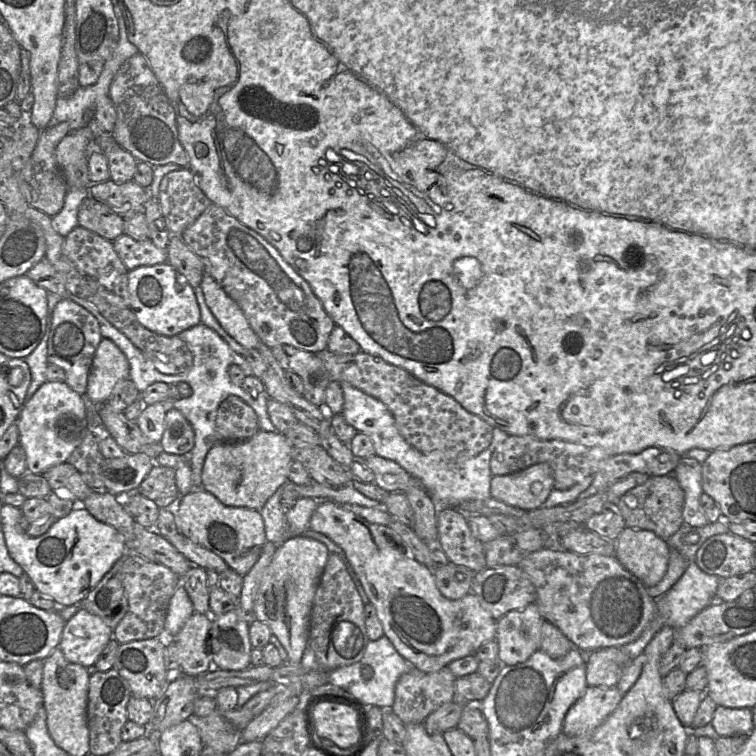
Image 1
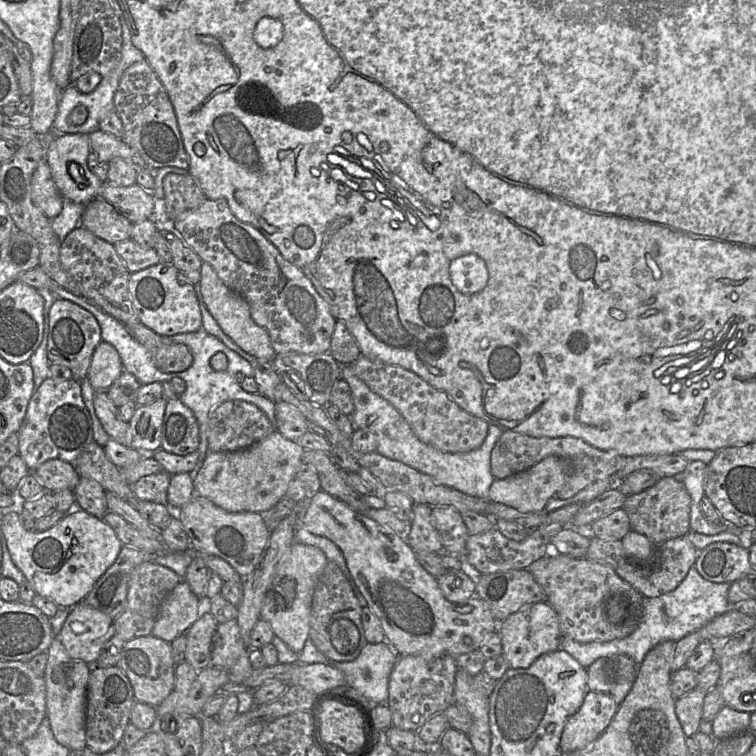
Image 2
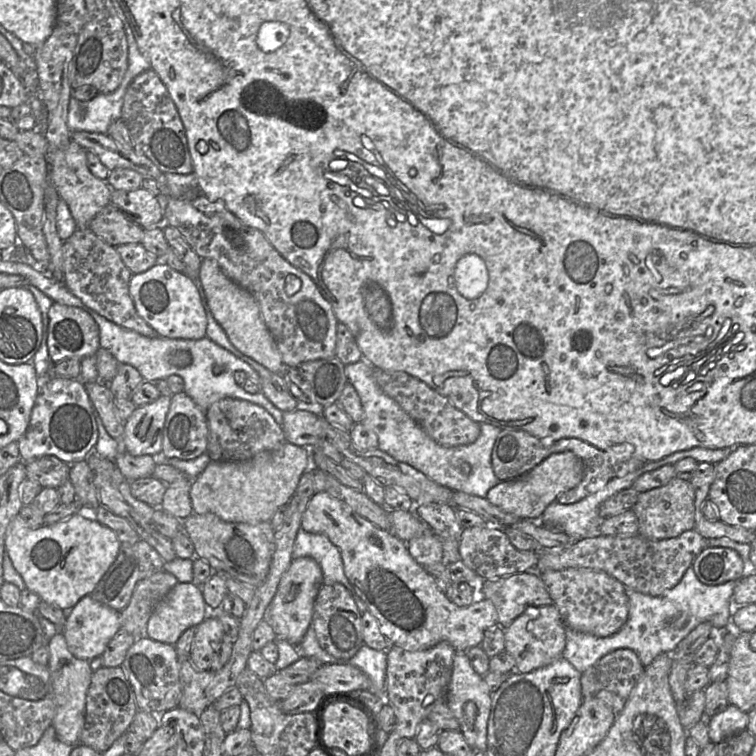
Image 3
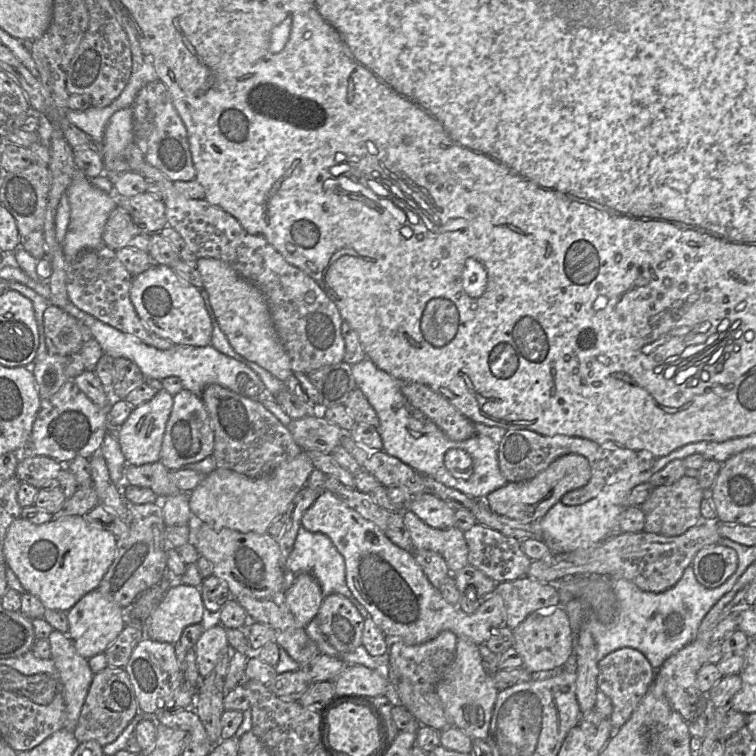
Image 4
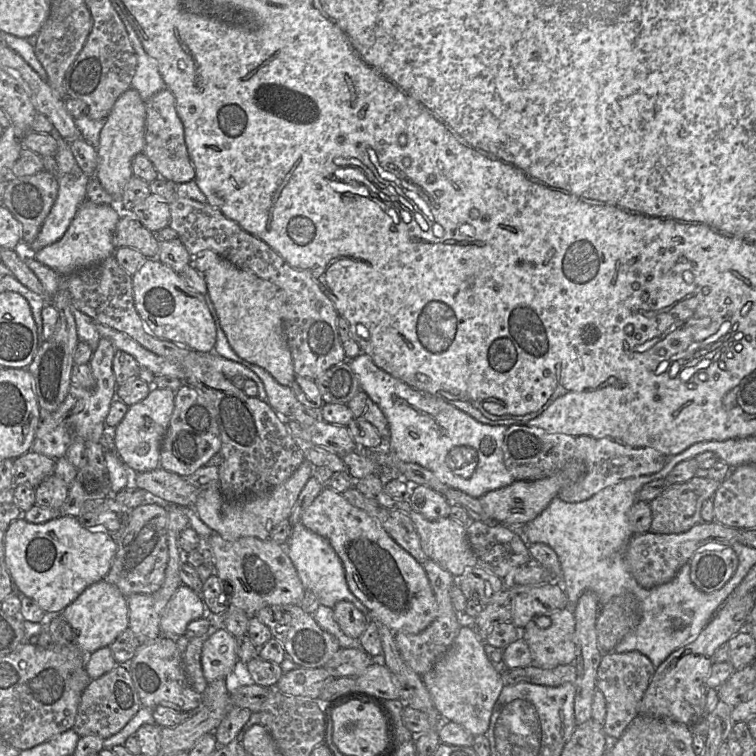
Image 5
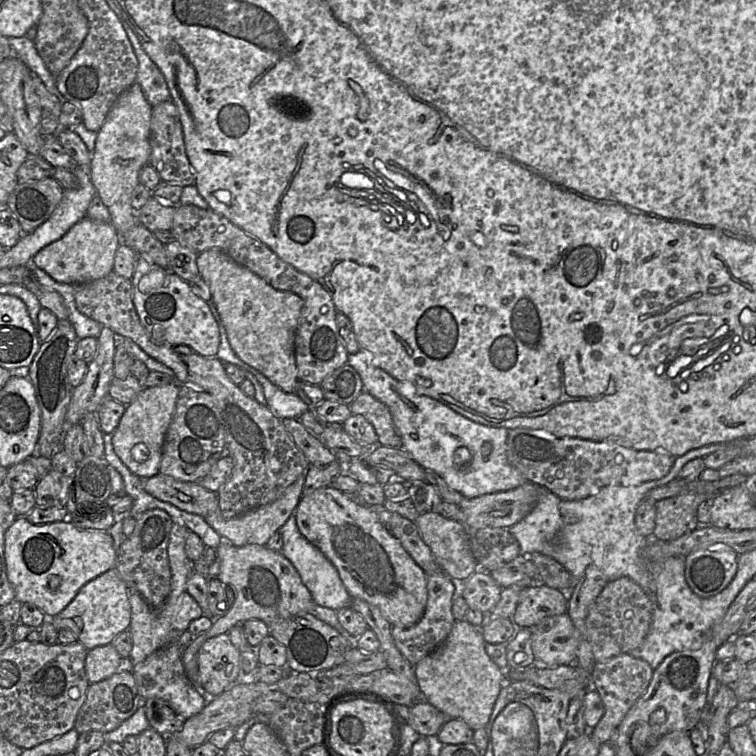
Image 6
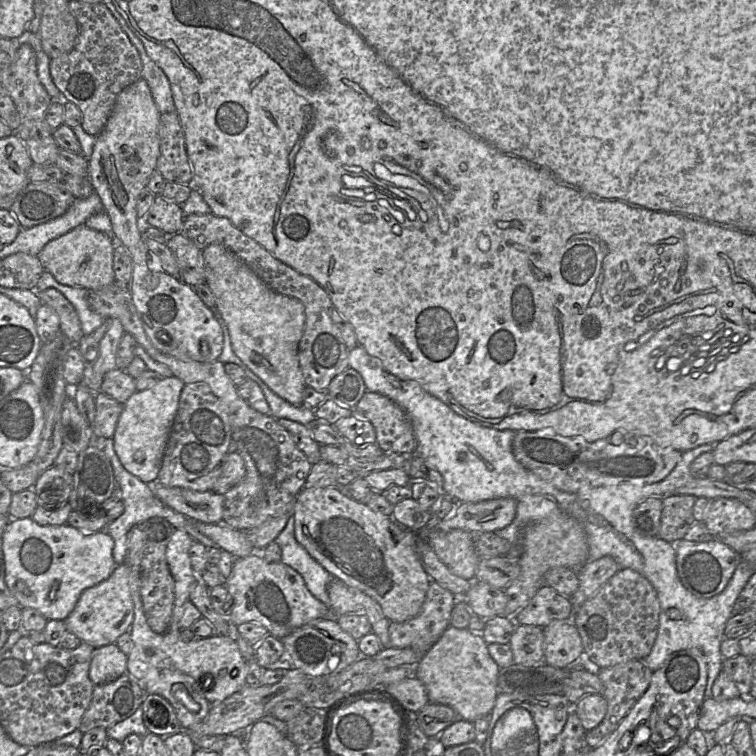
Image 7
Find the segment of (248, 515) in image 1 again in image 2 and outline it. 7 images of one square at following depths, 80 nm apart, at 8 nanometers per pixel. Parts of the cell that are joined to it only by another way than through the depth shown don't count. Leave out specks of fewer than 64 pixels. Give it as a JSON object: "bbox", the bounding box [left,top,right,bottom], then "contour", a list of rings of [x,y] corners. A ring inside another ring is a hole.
{"bbox":[179,495,270,578],"contour":[[[194,495],[179,510],[179,520],[190,540],[191,548],[198,553],[220,557],[244,578],[258,567],[270,539],[266,520],[256,512],[228,512],[206,497]]]}

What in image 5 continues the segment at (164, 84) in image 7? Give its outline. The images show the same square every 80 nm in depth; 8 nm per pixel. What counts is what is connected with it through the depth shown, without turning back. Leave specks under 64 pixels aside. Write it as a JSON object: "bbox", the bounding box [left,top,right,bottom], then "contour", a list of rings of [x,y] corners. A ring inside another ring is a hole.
{"bbox":[121,15,168,101],"contour":[[[121,15],[121,20],[137,57],[136,72],[131,86],[139,92],[141,98],[145,101],[160,90],[168,88],[166,88],[166,83],[160,74],[158,66],[143,48],[128,19]]]}

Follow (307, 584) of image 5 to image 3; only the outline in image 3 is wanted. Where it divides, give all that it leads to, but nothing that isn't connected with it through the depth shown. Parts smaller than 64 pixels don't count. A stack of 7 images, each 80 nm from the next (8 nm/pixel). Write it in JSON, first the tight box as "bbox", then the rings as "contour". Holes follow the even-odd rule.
{"bbox":[292,527,368,614],"contour":[[[300,527],[294,542],[292,558],[301,557],[313,558],[320,565],[323,573],[323,584],[340,583],[344,585],[350,592],[359,611],[362,614],[368,611],[367,606],[356,594],[352,584],[345,575],[340,550],[327,536],[308,533]]]}

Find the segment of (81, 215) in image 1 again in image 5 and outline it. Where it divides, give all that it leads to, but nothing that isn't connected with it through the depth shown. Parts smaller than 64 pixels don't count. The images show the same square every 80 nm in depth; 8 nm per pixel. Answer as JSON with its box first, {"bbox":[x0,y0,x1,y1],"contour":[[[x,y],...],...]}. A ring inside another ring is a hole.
{"bbox":[112,208,158,259],"contour":[[[129,208],[119,210],[119,221],[112,238],[116,248],[131,247],[146,258],[157,259],[158,239],[148,230]]]}

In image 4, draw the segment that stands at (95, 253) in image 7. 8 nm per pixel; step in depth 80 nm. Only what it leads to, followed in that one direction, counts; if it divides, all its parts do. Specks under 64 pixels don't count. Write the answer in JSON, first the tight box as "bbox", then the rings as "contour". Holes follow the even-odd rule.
{"bbox":[62,171,118,260],"contour":[[[82,171],[66,190],[71,208],[70,223],[62,245],[66,260],[73,259],[82,250],[99,249],[105,245],[102,234],[110,213],[118,206],[116,196],[95,187]]]}

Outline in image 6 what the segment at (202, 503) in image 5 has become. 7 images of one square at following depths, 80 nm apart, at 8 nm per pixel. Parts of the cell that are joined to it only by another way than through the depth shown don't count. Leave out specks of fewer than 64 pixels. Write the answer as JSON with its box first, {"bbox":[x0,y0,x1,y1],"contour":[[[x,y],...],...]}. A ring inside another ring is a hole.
{"bbox":[204,472,306,546],"contour":[[[304,472],[292,485],[290,485],[283,495],[276,501],[249,511],[242,516],[224,519],[220,510],[214,511],[204,517],[206,523],[214,529],[223,540],[228,540],[234,546],[245,546],[248,544],[265,545],[269,538],[285,525],[289,517],[295,513],[297,505],[303,496],[306,472]]]}

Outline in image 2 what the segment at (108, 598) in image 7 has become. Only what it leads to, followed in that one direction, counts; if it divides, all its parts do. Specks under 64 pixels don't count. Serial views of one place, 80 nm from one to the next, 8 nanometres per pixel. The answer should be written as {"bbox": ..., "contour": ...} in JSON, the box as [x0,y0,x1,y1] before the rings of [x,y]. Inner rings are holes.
{"bbox":[55,602,115,663],"contour":[[[80,602],[74,607],[70,608],[72,610],[70,611],[66,621],[64,622],[59,635],[55,636],[55,638],[58,638],[61,641],[67,653],[73,659],[81,660],[86,663],[95,662],[97,661],[104,645],[115,635],[114,620],[105,613],[85,604],[84,602]]]}

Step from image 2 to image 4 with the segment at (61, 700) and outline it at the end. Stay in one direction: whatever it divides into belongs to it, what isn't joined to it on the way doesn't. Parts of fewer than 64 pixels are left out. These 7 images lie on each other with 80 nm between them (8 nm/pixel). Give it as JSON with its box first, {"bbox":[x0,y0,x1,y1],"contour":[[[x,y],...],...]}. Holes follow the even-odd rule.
{"bbox":[48,629,94,732],"contour":[[[54,629],[48,640],[51,659],[60,674],[64,687],[66,720],[63,729],[74,732],[94,673],[88,665],[88,659],[77,653],[67,635]]]}

